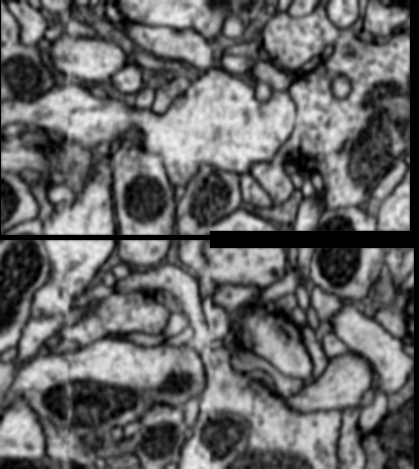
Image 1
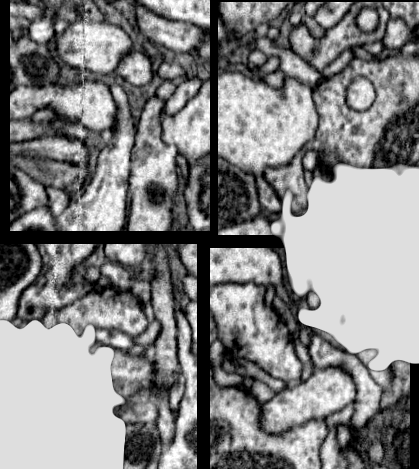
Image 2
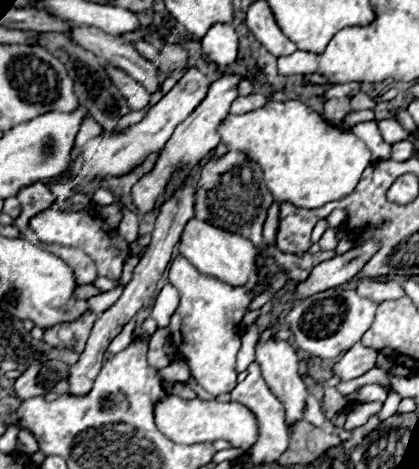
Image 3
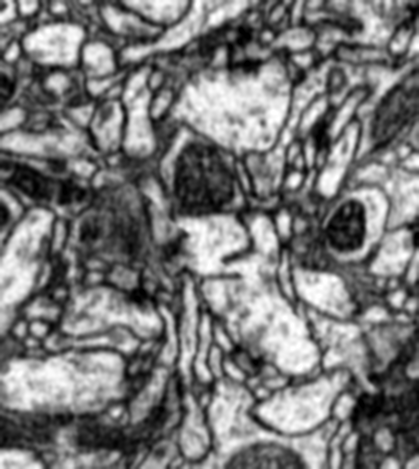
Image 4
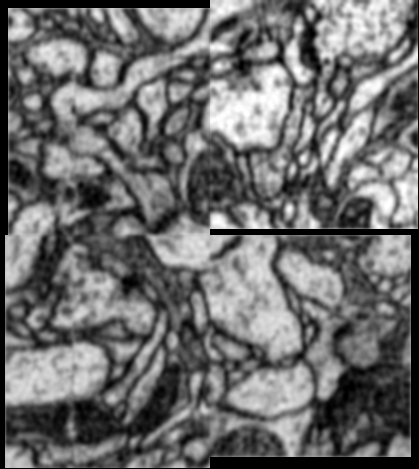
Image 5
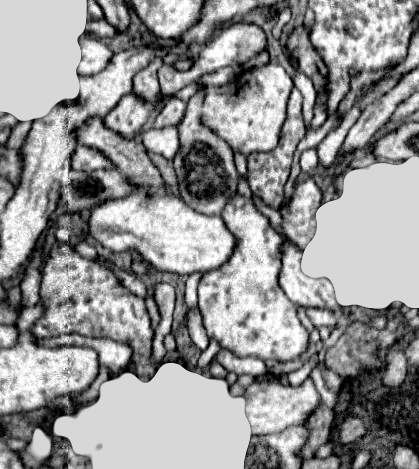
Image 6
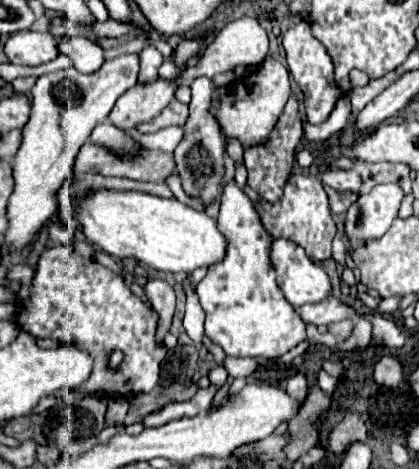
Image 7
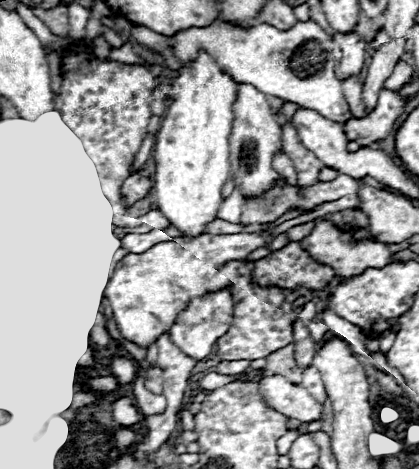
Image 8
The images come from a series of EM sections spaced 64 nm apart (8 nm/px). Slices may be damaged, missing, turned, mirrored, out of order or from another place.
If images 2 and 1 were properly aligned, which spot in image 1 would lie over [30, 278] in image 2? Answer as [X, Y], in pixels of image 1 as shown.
[44, 280]

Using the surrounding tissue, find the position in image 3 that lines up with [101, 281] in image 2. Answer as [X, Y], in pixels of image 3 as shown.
[109, 215]

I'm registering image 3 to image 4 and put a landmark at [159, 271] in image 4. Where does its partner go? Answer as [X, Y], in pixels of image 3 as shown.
[145, 227]

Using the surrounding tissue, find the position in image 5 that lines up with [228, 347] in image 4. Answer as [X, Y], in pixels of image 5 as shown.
[213, 328]

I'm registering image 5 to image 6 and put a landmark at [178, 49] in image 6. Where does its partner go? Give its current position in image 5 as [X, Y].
[186, 57]

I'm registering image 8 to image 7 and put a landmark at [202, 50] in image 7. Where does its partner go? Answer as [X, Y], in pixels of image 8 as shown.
[378, 181]

